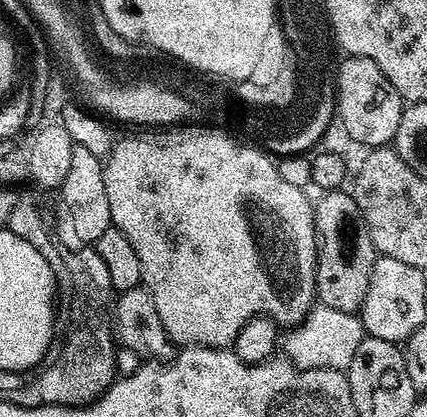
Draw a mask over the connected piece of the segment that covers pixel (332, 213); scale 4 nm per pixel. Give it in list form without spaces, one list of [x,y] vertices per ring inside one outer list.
[[[349,191],[327,192],[319,197],[314,204],[314,229],[318,231],[317,299],[332,310],[361,313],[376,259],[368,226]]]

